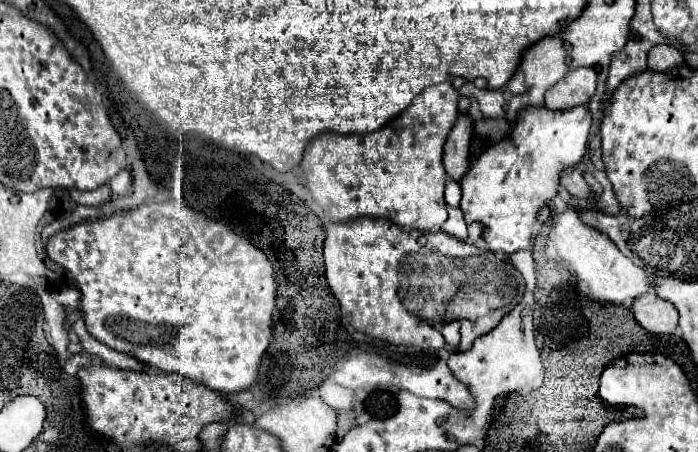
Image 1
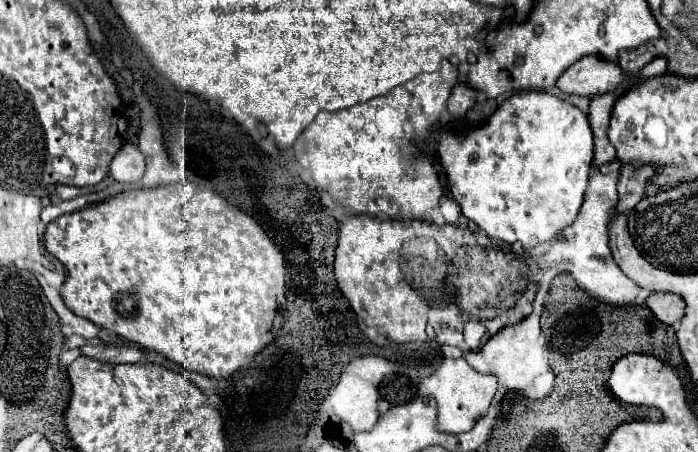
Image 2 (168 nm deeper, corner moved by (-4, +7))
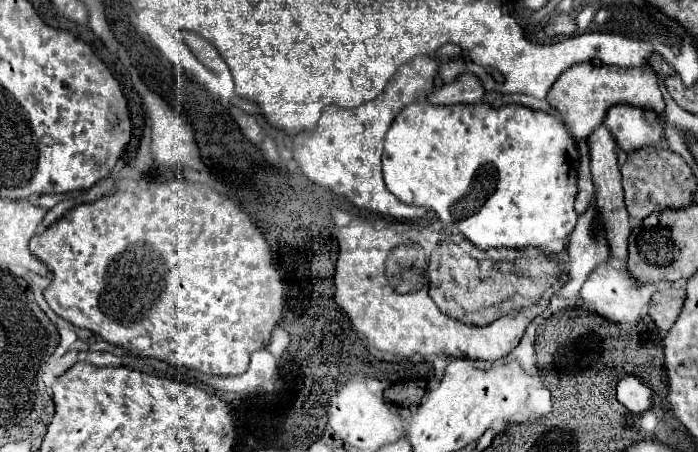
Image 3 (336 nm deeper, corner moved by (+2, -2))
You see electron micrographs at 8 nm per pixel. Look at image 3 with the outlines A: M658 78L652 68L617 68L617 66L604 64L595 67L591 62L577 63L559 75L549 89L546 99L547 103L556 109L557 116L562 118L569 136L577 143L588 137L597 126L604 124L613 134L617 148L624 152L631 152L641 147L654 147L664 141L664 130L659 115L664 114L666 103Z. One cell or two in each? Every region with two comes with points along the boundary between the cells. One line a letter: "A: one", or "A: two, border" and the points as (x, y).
A: two, border (658, 115), (651, 108), (617, 103), (613, 104), (606, 111), (602, 120), (603, 123)

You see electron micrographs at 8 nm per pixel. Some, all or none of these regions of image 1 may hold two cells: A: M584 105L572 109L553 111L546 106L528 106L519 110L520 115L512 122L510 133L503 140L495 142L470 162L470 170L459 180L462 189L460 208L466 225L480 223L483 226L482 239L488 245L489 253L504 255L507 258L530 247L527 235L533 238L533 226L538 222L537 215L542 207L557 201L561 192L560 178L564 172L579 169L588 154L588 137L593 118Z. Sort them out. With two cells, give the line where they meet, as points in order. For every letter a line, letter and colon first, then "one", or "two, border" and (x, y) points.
A: one

